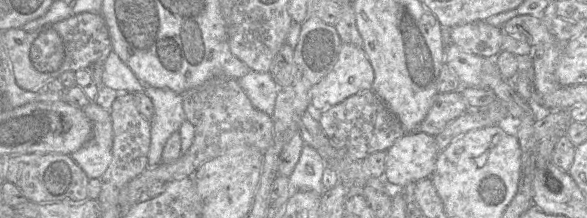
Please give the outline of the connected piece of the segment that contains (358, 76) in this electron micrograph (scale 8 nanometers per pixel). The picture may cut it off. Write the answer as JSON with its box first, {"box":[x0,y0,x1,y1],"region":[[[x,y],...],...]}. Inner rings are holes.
{"box":[310,43,375,110],"region":[[[342,43],[332,70],[310,90],[310,103],[327,110],[364,91],[373,91],[375,75],[362,47]]]}

